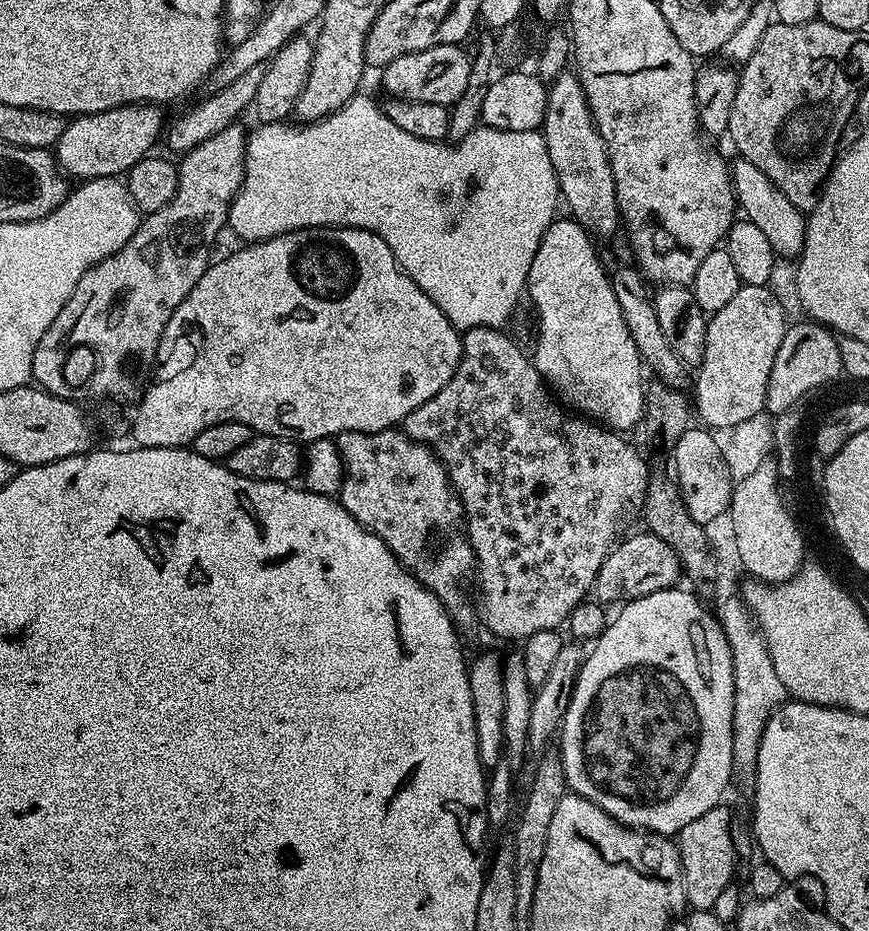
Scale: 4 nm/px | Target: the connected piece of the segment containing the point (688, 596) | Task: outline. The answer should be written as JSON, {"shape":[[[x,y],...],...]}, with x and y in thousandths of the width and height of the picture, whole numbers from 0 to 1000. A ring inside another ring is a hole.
{"shape":[[[779,629],[777,632],[763,632],[753,638],[743,638],[733,644],[724,644],[712,654],[715,655],[710,662],[703,663],[702,669],[695,679],[692,681],[690,686],[680,693],[681,701],[671,706],[667,714],[667,723],[663,725],[663,734],[658,737],[658,748],[654,750],[654,758],[649,762],[649,776],[642,783],[642,799],[644,795],[644,805],[642,811],[649,830],[651,831],[651,840],[655,847],[662,854],[674,857],[679,861],[684,861],[684,866],[688,866],[693,870],[697,870],[697,874],[702,874],[708,879],[712,885],[719,886],[724,889],[735,889],[742,894],[756,894],[759,898],[768,898],[770,900],[777,899],[786,889],[794,887],[794,883],[799,883],[799,879],[810,874],[812,870],[825,867],[830,863],[829,859],[833,855],[833,850],[838,846],[838,837],[845,834],[845,826],[842,823],[842,777],[845,776],[845,720],[842,719],[842,704],[840,702],[840,694],[835,690],[835,681],[833,676],[829,672],[829,667],[823,661],[819,662],[810,654],[810,649],[796,636],[786,636],[786,631]]]}

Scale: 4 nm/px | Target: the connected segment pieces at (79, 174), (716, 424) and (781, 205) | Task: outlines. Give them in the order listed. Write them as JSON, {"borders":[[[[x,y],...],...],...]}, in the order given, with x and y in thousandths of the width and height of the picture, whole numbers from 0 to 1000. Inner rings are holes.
{"borders":[[[[140,112],[137,116],[128,116],[121,120],[104,120],[79,128],[74,134],[71,148],[62,156],[62,166],[69,184],[75,190],[87,195],[107,193],[108,191],[122,191],[131,189],[142,190],[154,177],[176,162],[180,149],[185,149],[186,139],[190,136],[188,115],[177,112]]],[[[855,306],[831,333],[818,336],[812,354],[811,382],[803,392],[801,404],[800,446],[807,447],[816,461],[845,458],[857,453],[861,449],[880,441],[881,419],[886,410],[886,397],[891,393],[891,385],[895,380],[895,372],[900,372],[900,363],[904,356],[902,348],[902,331],[898,322],[887,314],[887,308]]],[[[847,170],[847,173],[841,173],[840,179],[850,227],[863,238],[868,238],[868,243],[872,243],[877,251],[881,251],[881,257],[886,259],[886,264],[891,264],[894,276],[919,276],[930,246],[926,229],[922,228],[918,221],[914,221],[914,217],[909,217],[909,213],[904,213],[904,208],[900,208],[900,204],[895,204],[895,200],[891,200],[891,195],[886,195],[881,187],[877,187],[877,183],[868,178],[868,174]]]]}

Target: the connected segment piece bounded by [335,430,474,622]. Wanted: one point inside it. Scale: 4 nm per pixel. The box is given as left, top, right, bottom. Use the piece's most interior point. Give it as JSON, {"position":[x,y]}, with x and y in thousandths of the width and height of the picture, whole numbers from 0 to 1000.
{"position":[458,524]}

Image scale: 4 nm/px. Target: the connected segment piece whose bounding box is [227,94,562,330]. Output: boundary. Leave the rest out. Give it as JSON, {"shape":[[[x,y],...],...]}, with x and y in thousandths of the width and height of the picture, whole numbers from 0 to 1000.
{"shape":[[[411,101],[405,104],[403,110],[398,110],[398,114],[394,114],[384,122],[380,122],[369,129],[360,129],[358,131],[346,132],[345,137],[335,137],[335,132],[323,131],[320,133],[300,132],[299,139],[293,143],[292,141],[285,148],[285,160],[283,161],[283,170],[281,171],[281,193],[276,198],[272,211],[267,214],[267,224],[262,228],[264,246],[268,245],[274,252],[277,253],[277,259],[293,260],[296,258],[310,258],[316,253],[323,253],[330,249],[342,249],[349,245],[415,245],[417,247],[426,247],[430,251],[435,251],[440,256],[440,260],[444,260],[444,264],[449,264],[449,269],[453,273],[453,277],[459,281],[461,288],[474,298],[474,302],[483,308],[486,313],[502,325],[504,333],[509,333],[509,337],[513,337],[516,345],[522,349],[527,354],[537,354],[540,352],[574,352],[581,351],[580,347],[589,339],[589,334],[594,331],[594,325],[597,324],[598,318],[601,322],[601,315],[604,313],[608,304],[608,295],[610,294],[610,286],[614,281],[614,273],[619,269],[619,264],[624,260],[624,251],[628,251],[628,247],[634,243],[635,237],[641,235],[642,228],[640,228],[640,218],[646,218],[647,212],[644,208],[644,201],[640,194],[640,184],[633,174],[633,165],[628,161],[628,153],[625,145],[620,141],[614,142],[597,142],[596,140],[582,140],[581,137],[564,137],[560,135],[550,135],[541,144],[536,144],[536,148],[524,151],[519,155],[516,153],[507,153],[504,150],[487,150],[486,148],[476,148],[476,144],[467,144],[467,140],[461,140],[459,135],[453,135],[453,131],[449,131],[449,127],[442,121],[441,115],[435,111],[432,112],[426,104],[420,101]]]}

